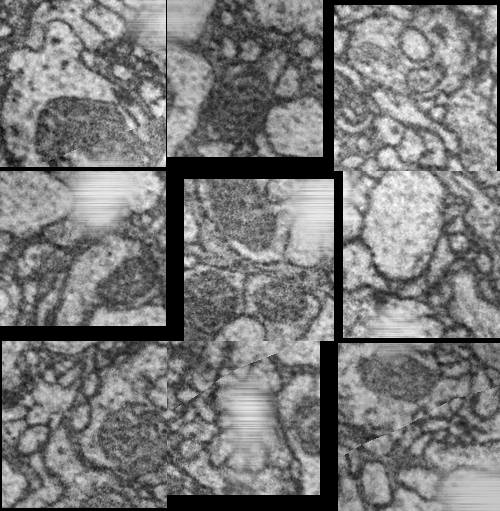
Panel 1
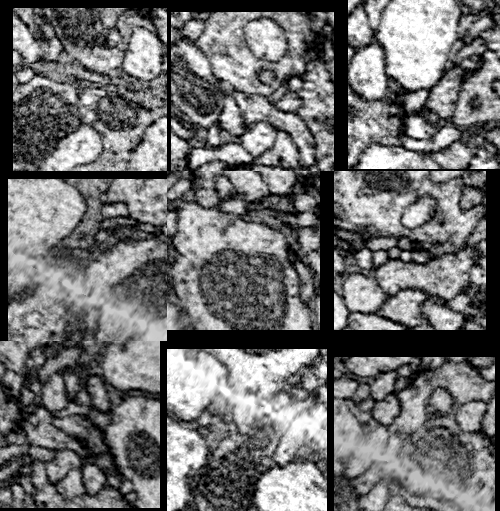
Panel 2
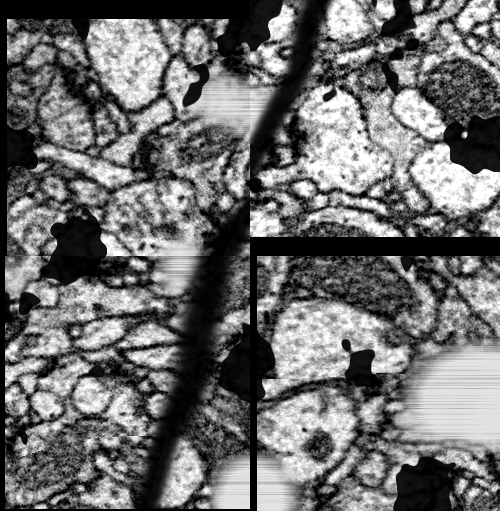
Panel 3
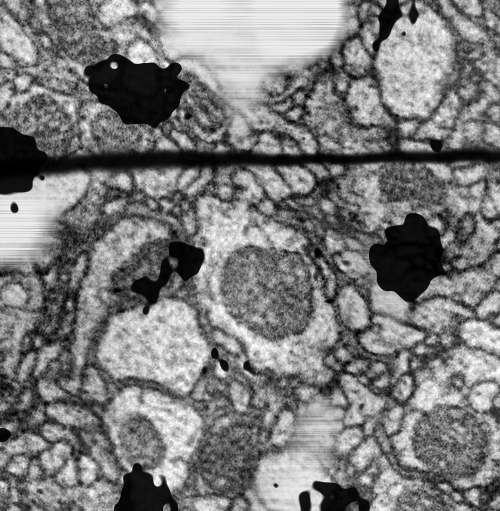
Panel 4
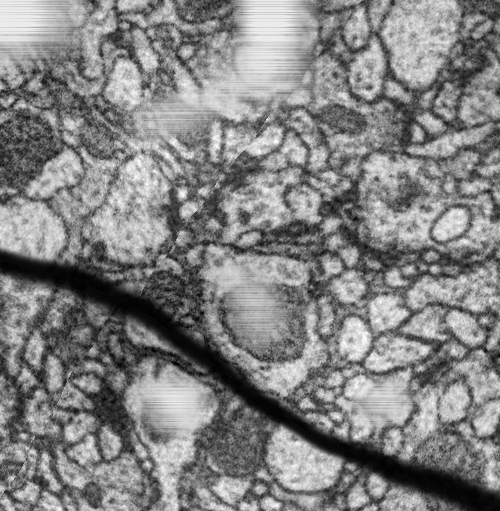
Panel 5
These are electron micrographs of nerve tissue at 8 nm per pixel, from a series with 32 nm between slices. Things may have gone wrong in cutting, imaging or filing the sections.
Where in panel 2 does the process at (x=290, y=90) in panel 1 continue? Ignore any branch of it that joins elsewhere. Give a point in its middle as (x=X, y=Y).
(x=288, y=450)

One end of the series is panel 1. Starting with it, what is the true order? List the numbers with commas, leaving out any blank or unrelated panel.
1, 4, 2, 5, 3

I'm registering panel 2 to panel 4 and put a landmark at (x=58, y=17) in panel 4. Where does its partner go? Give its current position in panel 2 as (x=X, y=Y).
(x=60, y=13)

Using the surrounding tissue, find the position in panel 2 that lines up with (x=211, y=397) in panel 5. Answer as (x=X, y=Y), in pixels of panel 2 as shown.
(x=197, y=443)

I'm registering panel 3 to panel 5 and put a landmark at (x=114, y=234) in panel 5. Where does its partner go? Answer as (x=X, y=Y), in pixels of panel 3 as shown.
(x=358, y=164)

